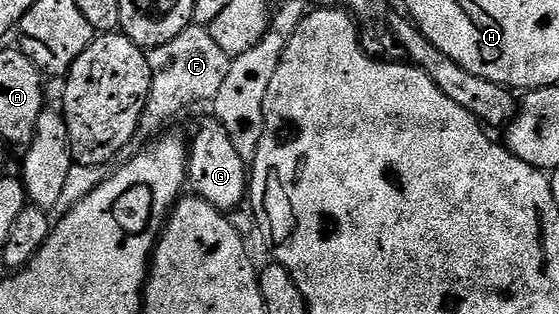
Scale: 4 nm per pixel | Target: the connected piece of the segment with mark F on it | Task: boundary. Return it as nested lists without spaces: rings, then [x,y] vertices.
[[[192,23],[185,28],[175,39],[168,43],[158,45],[154,49],[147,50],[149,71],[153,75],[148,99],[142,112],[137,131],[132,139],[119,153],[121,160],[127,161],[136,156],[143,146],[152,141],[160,130],[174,115],[194,103],[213,102],[213,99],[225,76],[228,75],[228,67],[231,58],[216,44],[209,28]]]

